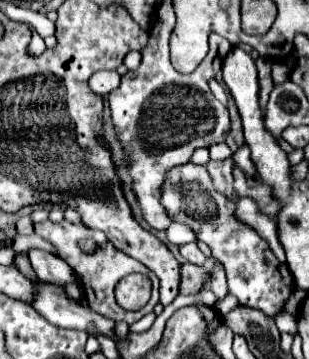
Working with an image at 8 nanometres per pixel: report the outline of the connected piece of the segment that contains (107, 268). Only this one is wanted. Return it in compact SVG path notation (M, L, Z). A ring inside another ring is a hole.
M45 221L45 223L37 223L35 225L35 233L37 235L41 235L43 239L47 239L53 247L55 247L55 251L57 251L57 255L59 257L63 257L63 261L67 261L69 263L69 267L75 271L75 275L79 277L79 281L83 283L83 287L89 291L93 291L93 297L89 299L91 303L89 303L89 307L93 309L93 311L99 311L99 315L103 315L103 317L107 317L107 319L113 319L113 321L125 321L125 323L135 323L135 321L139 321L143 315L147 315L147 313L151 313L153 311L153 307L159 303L159 279L143 265L143 263L139 263L137 259L131 259L129 255L125 255L123 251L119 251L117 247L113 247L111 245L111 241L105 237L105 233L103 231L95 231L95 229L89 229L89 227L85 227L85 225L73 225L73 223L69 223L69 221L61 221L61 223L51 223L51 221ZM87 237L91 237L91 239L95 239L95 253L85 253L81 247L79 247L79 241L81 239L87 239ZM127 273L145 273L151 281L153 281L153 299L149 299L149 303L143 307L143 309L139 309L139 311L127 311L127 309L123 309L123 307L119 307L117 305L117 301L115 301L115 295L113 295L113 289L115 289L115 283L121 279L121 277L125 277Z

